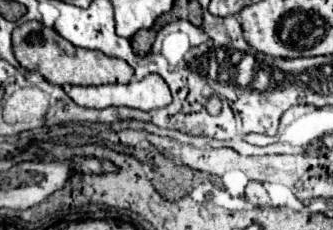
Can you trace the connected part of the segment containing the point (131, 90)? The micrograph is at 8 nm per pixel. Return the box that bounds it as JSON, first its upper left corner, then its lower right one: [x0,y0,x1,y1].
[65,74,171,110]

